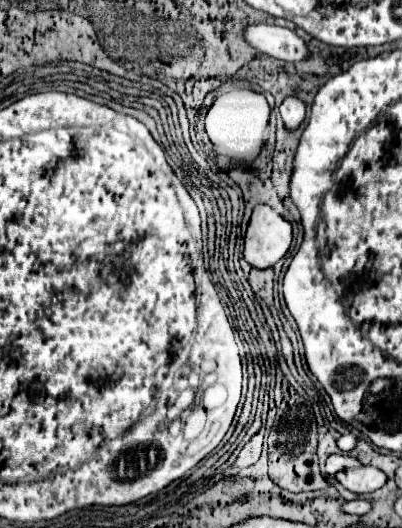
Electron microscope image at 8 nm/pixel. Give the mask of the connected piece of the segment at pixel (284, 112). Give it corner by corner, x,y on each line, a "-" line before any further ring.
289,94
289,96
283,100
283,104
279,106
279,112
281,112
281,118
283,118
285,126
293,130
293,128
297,128
297,126
303,122
303,118
305,118
305,104
303,104
303,100
297,98
295,94

